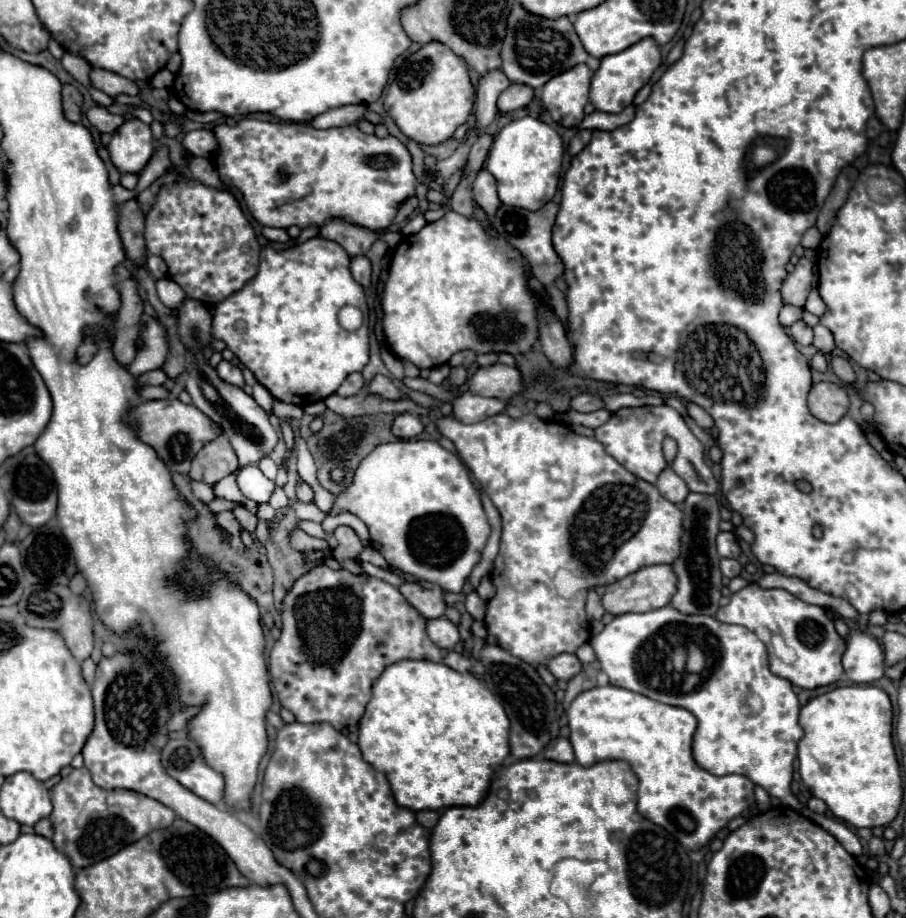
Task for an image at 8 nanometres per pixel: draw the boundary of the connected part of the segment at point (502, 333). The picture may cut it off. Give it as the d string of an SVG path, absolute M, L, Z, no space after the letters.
M448 211L438 221L428 223L420 233L402 239L396 247L382 291L384 337L390 351L414 363L418 369L444 365L462 349L472 349L476 353L526 353L538 339L538 297L526 285L528 275L530 271L524 257L516 255L500 235L488 235L476 219L466 219Z

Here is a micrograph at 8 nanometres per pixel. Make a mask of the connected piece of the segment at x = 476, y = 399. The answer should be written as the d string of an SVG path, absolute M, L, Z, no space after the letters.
M466 391L466 393L462 393L454 401L454 417L460 423L478 423L478 421L482 421L486 417L492 417L496 413L502 413L504 407L506 405L500 399L472 395L470 391Z

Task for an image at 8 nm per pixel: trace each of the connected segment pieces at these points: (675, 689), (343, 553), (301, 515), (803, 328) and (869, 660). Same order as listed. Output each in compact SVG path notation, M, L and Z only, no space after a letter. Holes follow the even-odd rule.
M666 605L648 613L624 613L614 617L602 633L590 639L590 645L596 651L600 669L610 677L612 685L644 693L654 701L684 707L694 713L698 727L692 741L692 755L702 769L712 775L738 773L748 777L772 797L778 797L784 805L824 827L848 853L854 857L862 855L858 837L844 823L808 811L790 789L796 745L802 739L802 729L798 725L800 703L790 681L772 675L768 669L766 647L750 629L726 625L708 615L684 615ZM688 641L694 641L704 651L706 663L712 665L706 669L710 679L704 679L702 685L696 685L692 691L682 691L680 683L670 683L670 655L676 643ZM714 663L720 665L720 673L716 673Z
M342 525L342 527L338 527L338 529L334 531L334 535L336 535L336 539L338 539L338 547L332 551L334 559L336 559L336 561L352 559L352 561L356 561L356 563L360 565L358 555L360 555L360 551L364 549L364 545L362 545L362 541L358 539L358 535L354 533L354 529Z
M296 501L296 503L292 505L292 509L294 509L294 513L296 513L298 519L310 519L310 521L322 523L324 517L326 517L326 513L314 511L314 503L302 503L302 501Z
M796 321L792 327L790 327L790 335L792 335L792 339L796 341L796 343L800 343L800 345L812 345L813 342L813 329L812 327L808 327L804 321Z
M854 629L846 639L842 665L846 677L854 683L872 683L884 677L884 651L878 639L866 631Z

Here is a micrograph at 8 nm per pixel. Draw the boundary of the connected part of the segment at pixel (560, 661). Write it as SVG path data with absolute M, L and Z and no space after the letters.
M562 653L558 657L554 657L550 663L548 663L548 669L552 671L552 675L556 679L562 679L562 681L570 681L574 675L578 675L582 671L582 663L576 655L568 655L568 653Z

